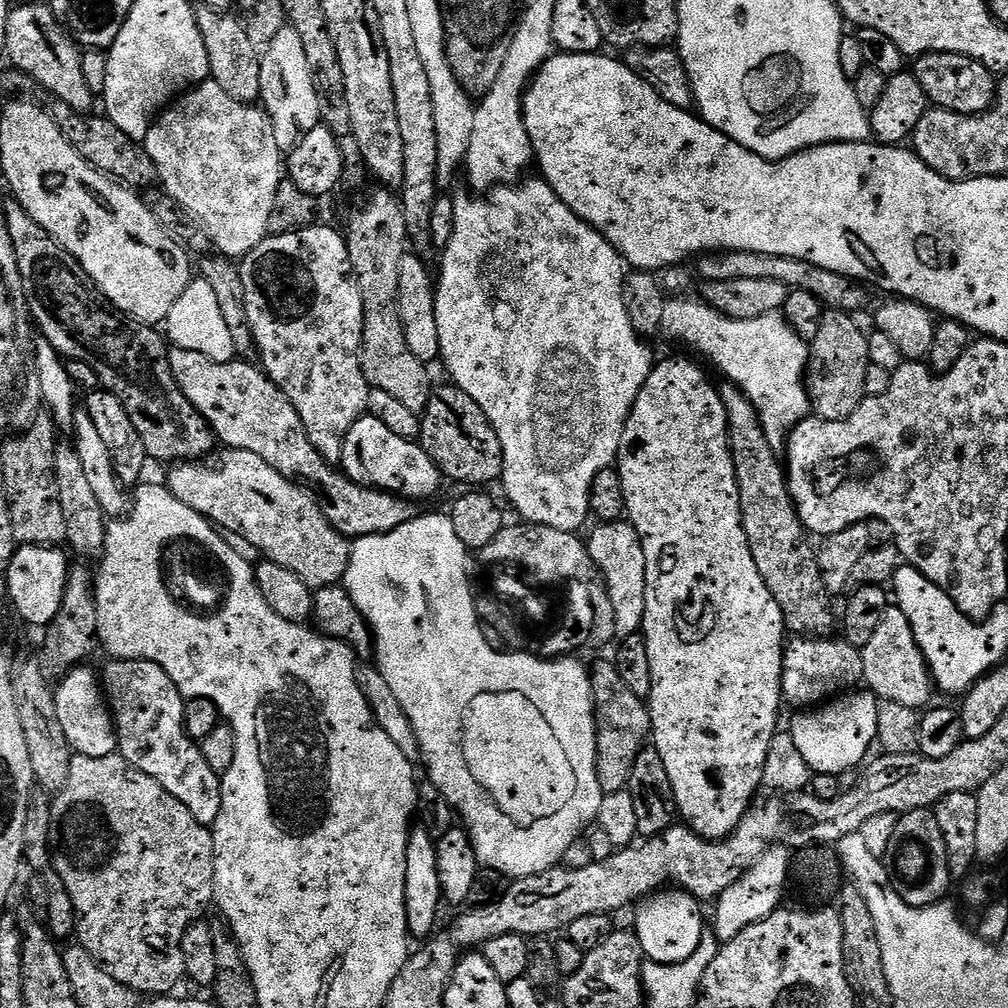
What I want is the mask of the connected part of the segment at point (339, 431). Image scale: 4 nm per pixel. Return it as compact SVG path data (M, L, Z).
M317 222L310 228L303 228L297 232L281 232L269 235L261 244L243 257L239 265L240 277L242 278L242 290L244 291L244 301L246 302L246 316L248 325L252 331L252 340L256 344L259 361L262 363L262 371L275 382L286 394L286 398L298 410L298 418L302 418L304 433L310 438L310 442L322 454L322 458L329 464L336 466L340 463L342 446L350 426L358 422L361 416L368 412L368 393L370 391L364 371L360 365L360 347L364 337L364 307L362 306L362 294L360 284L356 281L356 276L352 273L352 263L348 253L348 242L343 235L340 236L332 228L323 228L323 223Z

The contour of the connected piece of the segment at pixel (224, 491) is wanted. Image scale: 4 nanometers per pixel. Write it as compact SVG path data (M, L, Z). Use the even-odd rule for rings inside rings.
M235 450L223 454L217 468L203 468L205 465L200 462L177 463L166 479L168 491L224 532L236 532L246 542L254 542L261 557L294 570L309 588L319 590L339 585L348 569L352 545L349 537L332 528L315 495L278 474L258 454Z

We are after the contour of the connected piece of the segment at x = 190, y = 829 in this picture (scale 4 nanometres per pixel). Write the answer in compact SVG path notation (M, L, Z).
M79 754L73 755L70 762L70 778L61 792L55 793L52 804L52 829L48 832L48 844L52 847L52 861L50 867L58 870L62 882L66 882L66 890L76 907L78 923L76 936L79 947L85 948L90 955L99 962L110 974L110 978L118 978L126 987L132 988L137 994L153 992L153 997L159 998L171 993L172 988L179 980L185 979L184 959L182 958L182 938L186 930L201 919L200 916L207 910L208 904L214 900L214 885L216 882L216 855L214 854L214 838L212 829L207 824L200 824L174 794L170 794L150 774L142 774L130 762L126 762L123 756L113 754L102 758L90 758Z

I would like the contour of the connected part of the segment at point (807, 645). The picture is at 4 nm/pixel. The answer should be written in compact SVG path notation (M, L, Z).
M796 638L785 647L784 669L780 679L780 694L792 710L811 710L855 689L864 678L864 657L861 649L847 639Z

